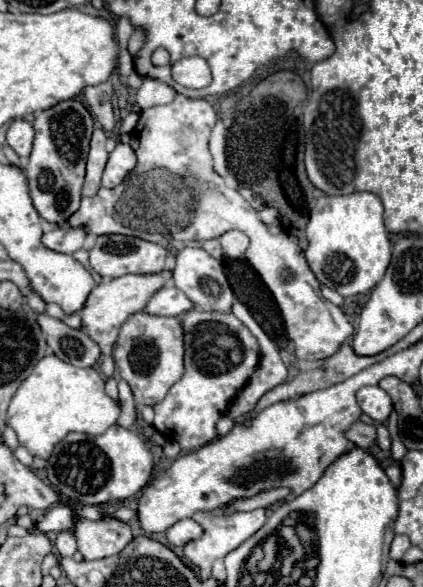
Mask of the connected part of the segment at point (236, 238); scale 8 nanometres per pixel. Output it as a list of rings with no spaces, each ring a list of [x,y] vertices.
[[[230,230],[226,234],[222,234],[220,238],[220,244],[222,244],[222,250],[228,258],[242,258],[250,240],[246,234],[242,234],[240,230]]]

